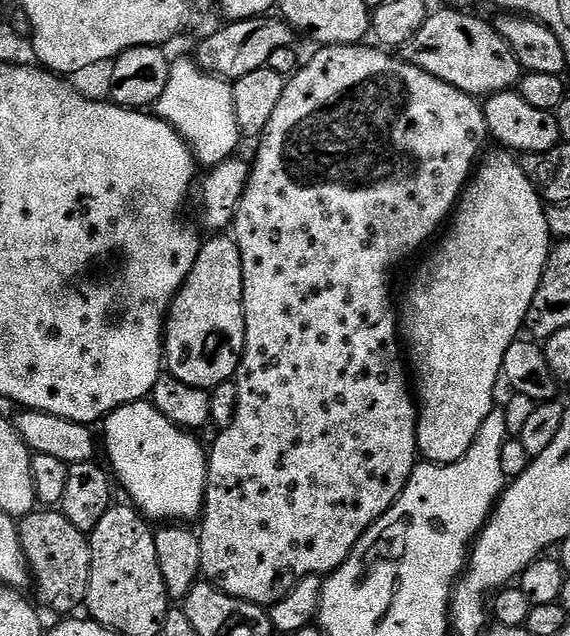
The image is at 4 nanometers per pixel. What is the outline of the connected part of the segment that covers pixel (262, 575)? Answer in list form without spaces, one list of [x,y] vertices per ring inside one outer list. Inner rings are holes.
[[[332,44],[319,47],[317,49],[318,53],[316,53],[307,64],[305,61],[305,63],[287,79],[284,98],[280,98],[280,103],[276,105],[276,110],[273,111],[272,118],[268,118],[268,126],[263,130],[260,139],[257,141],[257,144],[259,143],[258,153],[255,154],[254,160],[252,159],[252,163],[250,164],[250,177],[246,183],[246,189],[240,198],[238,209],[234,211],[232,235],[240,250],[240,262],[242,263],[242,273],[244,274],[244,326],[246,327],[246,345],[244,346],[244,354],[242,355],[242,361],[238,367],[238,375],[236,377],[238,386],[236,418],[232,418],[230,425],[217,433],[218,437],[215,438],[214,445],[209,445],[208,448],[208,459],[206,462],[206,501],[202,507],[200,517],[200,525],[202,524],[202,528],[200,527],[200,531],[198,532],[198,541],[200,542],[200,550],[202,551],[202,576],[205,577],[209,583],[217,586],[224,594],[263,606],[269,606],[277,602],[280,598],[284,598],[284,594],[288,594],[288,590],[292,590],[296,578],[303,576],[325,577],[327,574],[335,572],[348,558],[348,554],[352,554],[356,542],[360,542],[360,538],[368,530],[368,526],[375,524],[375,522],[393,506],[396,502],[396,498],[402,493],[404,486],[408,482],[408,478],[412,474],[414,465],[420,456],[417,444],[418,409],[416,407],[415,397],[412,395],[412,384],[408,379],[408,368],[404,363],[404,348],[400,343],[400,320],[396,315],[396,304],[390,301],[390,275],[393,274],[394,267],[396,267],[397,264],[402,264],[409,256],[416,255],[430,239],[433,241],[435,239],[434,231],[436,231],[438,227],[441,229],[443,225],[451,219],[452,213],[458,203],[458,198],[462,195],[463,188],[466,187],[472,173],[475,171],[476,165],[479,163],[480,153],[483,151],[482,143],[488,140],[486,119],[482,113],[482,104],[479,103],[475,97],[456,90],[456,86],[448,86],[448,82],[440,82],[440,78],[436,78],[432,74],[420,70],[415,64],[410,63],[410,61],[405,58],[399,58],[399,60],[397,60],[397,58],[394,57],[397,55],[391,54],[389,51],[383,50],[378,46],[373,46],[374,48],[366,47],[367,46],[363,46],[362,44]]]

